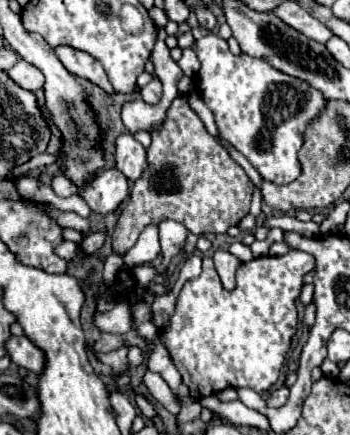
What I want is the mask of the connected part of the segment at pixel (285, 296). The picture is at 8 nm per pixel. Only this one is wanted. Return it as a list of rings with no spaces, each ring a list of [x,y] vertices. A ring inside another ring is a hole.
[[[292,250],[284,256],[260,256],[250,262],[242,262],[236,272],[236,288],[226,292],[218,278],[212,258],[204,258],[204,270],[198,278],[188,280],[180,290],[176,312],[170,318],[168,328],[162,332],[162,342],[168,348],[184,384],[194,398],[212,396],[224,388],[248,386],[254,392],[272,388],[280,376],[280,370],[290,350],[292,336],[298,330],[296,298],[304,286],[304,274],[314,268],[314,256],[302,250]]]

